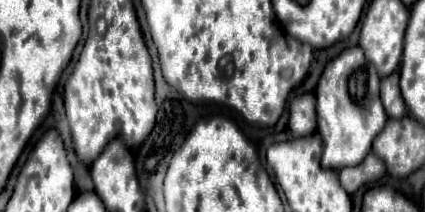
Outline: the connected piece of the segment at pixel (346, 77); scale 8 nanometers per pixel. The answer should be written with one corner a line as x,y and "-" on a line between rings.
358,45
344,49
326,65
316,87
316,111
318,135
324,141
322,165
330,169
358,165
368,155
376,133
388,121
384,105
380,105
380,77
376,67
364,57
364,49

